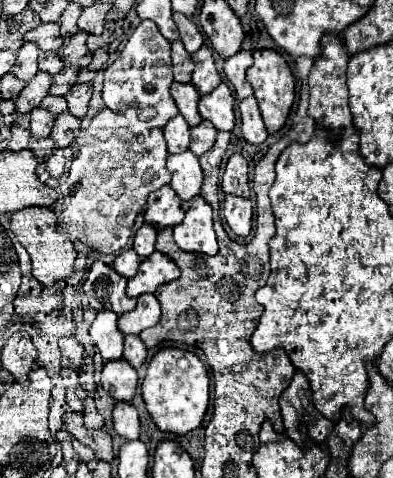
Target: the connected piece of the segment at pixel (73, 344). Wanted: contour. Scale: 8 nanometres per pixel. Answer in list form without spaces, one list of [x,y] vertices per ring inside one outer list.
[[[62,339],[60,341],[60,351],[62,351],[62,367],[76,369],[82,365],[82,347],[78,341],[72,339]]]

